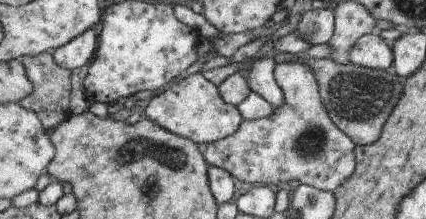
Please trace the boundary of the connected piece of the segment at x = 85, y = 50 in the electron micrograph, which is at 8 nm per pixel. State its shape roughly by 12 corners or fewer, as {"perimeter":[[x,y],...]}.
{"perimeter":[[93,29],[51,51],[69,71],[88,65],[96,48]]}

